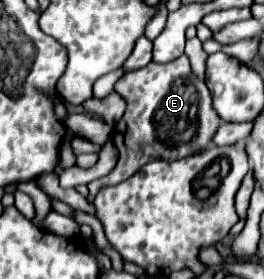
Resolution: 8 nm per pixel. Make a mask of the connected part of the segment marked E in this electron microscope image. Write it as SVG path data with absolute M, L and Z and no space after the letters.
M180 55L170 63L152 61L142 69L126 73L126 77L116 83L116 93L126 99L126 113L120 123L116 123L112 137L118 149L118 163L112 173L102 177L100 181L88 183L88 202L93 202L96 193L104 185L118 185L126 181L150 161L176 161L204 151L212 143L222 123L212 105L206 83L192 75L186 55Z

